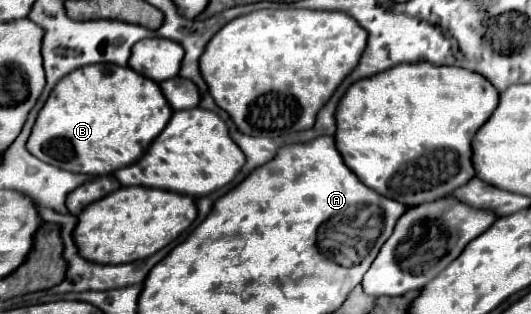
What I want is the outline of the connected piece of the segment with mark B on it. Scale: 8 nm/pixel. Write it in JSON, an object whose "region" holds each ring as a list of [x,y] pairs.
{"region":[[[84,65],[52,89],[38,113],[28,149],[42,161],[86,175],[110,175],[138,161],[172,117],[160,85],[132,67]]]}

